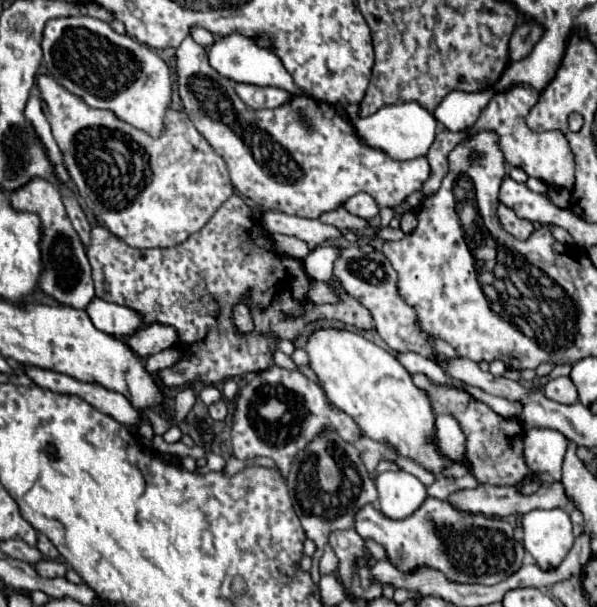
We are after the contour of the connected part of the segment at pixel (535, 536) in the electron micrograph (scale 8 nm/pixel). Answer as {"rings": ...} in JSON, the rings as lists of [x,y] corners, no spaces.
{"rings":[[[535,509],[523,515],[523,545],[543,571],[557,569],[573,547],[569,515],[563,509]]]}

